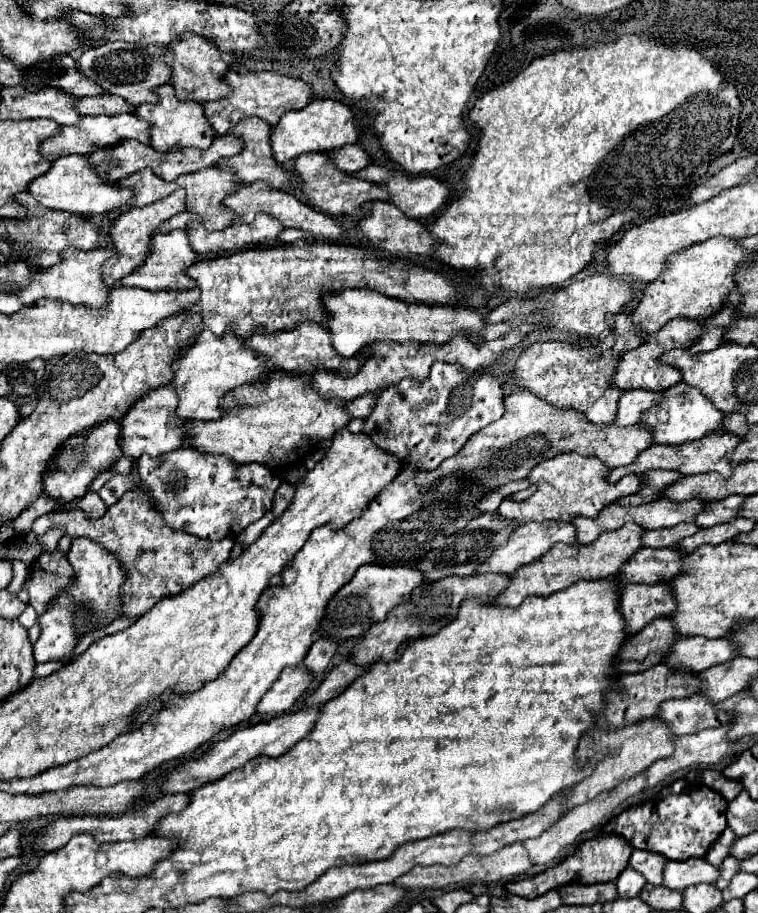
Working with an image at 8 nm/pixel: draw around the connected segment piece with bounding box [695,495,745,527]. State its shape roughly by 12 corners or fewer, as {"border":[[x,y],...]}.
{"border":[[741,495],[705,503],[695,517],[699,527],[713,527],[737,517]]}

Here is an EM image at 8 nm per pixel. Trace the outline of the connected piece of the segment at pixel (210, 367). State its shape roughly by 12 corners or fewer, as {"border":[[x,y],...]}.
{"border":[[211,331],[173,361],[177,417],[217,419],[221,395],[265,381],[243,339]]}

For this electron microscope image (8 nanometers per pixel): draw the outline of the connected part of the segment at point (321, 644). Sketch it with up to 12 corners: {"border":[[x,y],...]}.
{"border":[[319,637],[303,659],[305,671],[321,675],[337,643]]}

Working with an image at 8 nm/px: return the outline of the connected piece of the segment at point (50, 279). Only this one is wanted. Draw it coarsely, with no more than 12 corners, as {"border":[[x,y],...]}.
{"border":[[61,251],[15,293],[23,305],[61,299],[103,307],[101,263],[113,251]]}

